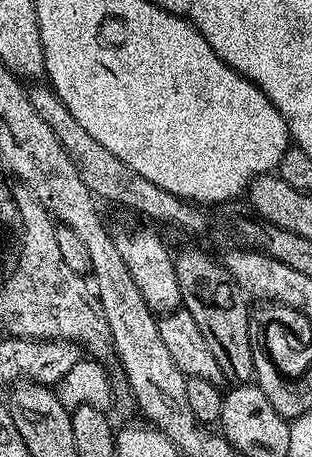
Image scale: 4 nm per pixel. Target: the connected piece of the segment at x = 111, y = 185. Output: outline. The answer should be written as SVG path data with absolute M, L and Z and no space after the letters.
M43 86L31 88L28 97L30 105L34 105L34 113L38 113L38 117L42 117L46 125L50 125L62 149L70 157L70 161L74 161L74 169L78 169L78 177L82 177L86 189L90 189L94 197L122 205L162 223L174 223L192 233L202 233L207 229L208 217L201 206L182 200L174 194L167 193L164 189L156 191L156 185L152 181L146 181L142 173L134 173L134 169L130 169L122 160L114 157L114 153L110 153L106 145L98 145L98 141L94 141L94 137L90 137L90 133L86 133L86 129L82 129L78 121L74 121L74 113L66 109L66 105L51 86Z

